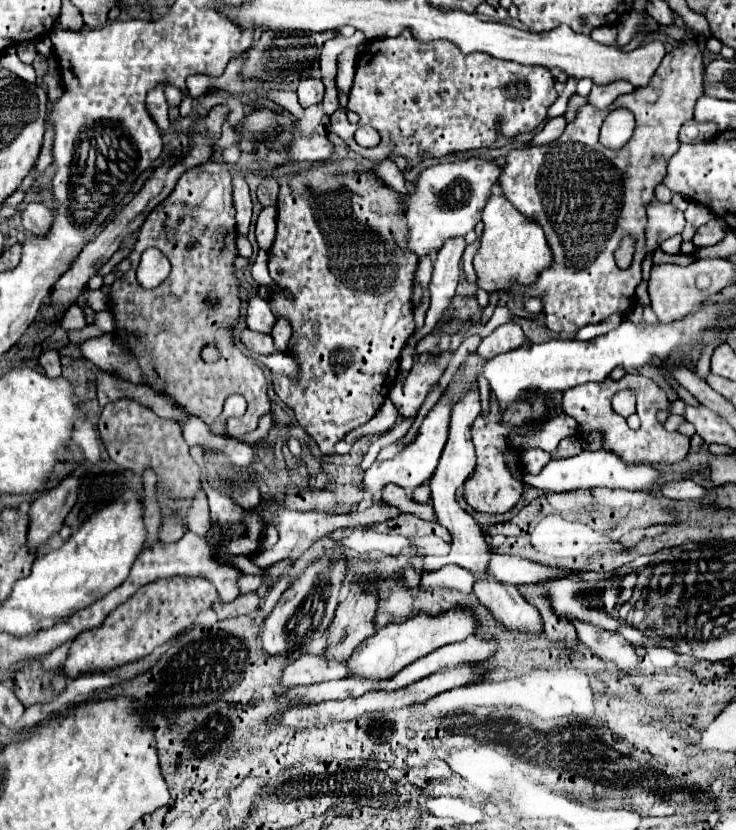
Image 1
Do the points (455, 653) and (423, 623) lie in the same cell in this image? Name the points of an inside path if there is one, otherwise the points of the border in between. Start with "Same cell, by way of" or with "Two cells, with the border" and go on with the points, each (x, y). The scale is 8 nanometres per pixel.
Two cells, with the border (409, 664), (427, 656), (430, 652), (434, 652), (434, 650), (442, 646), (447, 646), (454, 642), (465, 640), (468, 636), (475, 635)

